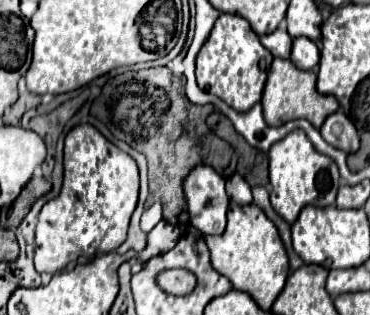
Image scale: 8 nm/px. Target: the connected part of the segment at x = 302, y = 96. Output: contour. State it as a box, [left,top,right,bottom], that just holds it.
[263,58,339,128]

